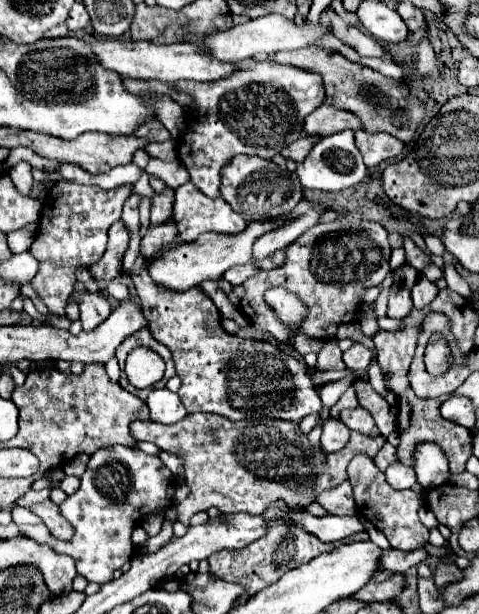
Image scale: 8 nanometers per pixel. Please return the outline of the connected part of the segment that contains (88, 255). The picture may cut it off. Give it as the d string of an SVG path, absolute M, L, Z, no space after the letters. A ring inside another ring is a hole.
M57 167L57 171L43 171L43 173L45 173L43 183L49 183L49 193L47 193L47 199L43 203L41 219L37 223L39 233L37 233L35 243L31 247L31 255L39 261L39 271L33 277L31 285L41 295L43 303L47 305L49 311L53 311L57 315L65 315L67 299L71 297L71 293L75 289L75 283L77 283L75 271L79 267L91 267L93 263L97 263L97 259L101 259L101 255L105 251L105 245L107 245L107 231L115 221L119 221L121 207L123 207L125 199L131 195L133 185L125 183L125 185L119 185L115 189L101 189L99 185L79 185L75 181L69 181L69 179L61 177L59 167Z

